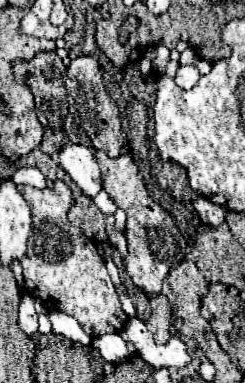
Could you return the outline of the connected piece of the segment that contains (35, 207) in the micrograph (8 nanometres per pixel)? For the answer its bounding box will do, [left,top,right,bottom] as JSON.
[18,179,128,337]

